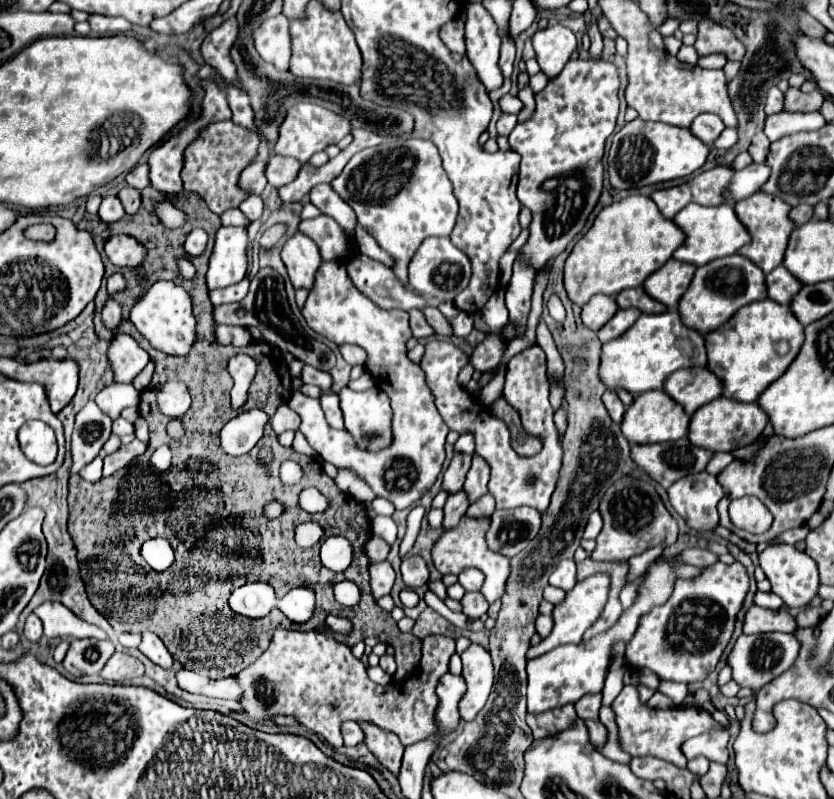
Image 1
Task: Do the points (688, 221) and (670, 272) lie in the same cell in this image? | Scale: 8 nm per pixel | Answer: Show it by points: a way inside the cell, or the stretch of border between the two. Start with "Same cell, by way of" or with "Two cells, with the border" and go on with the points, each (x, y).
Two cells, with the border (673, 257), (676, 260), (681, 260), (682, 262), (694, 264), (694, 266), (697, 267)

